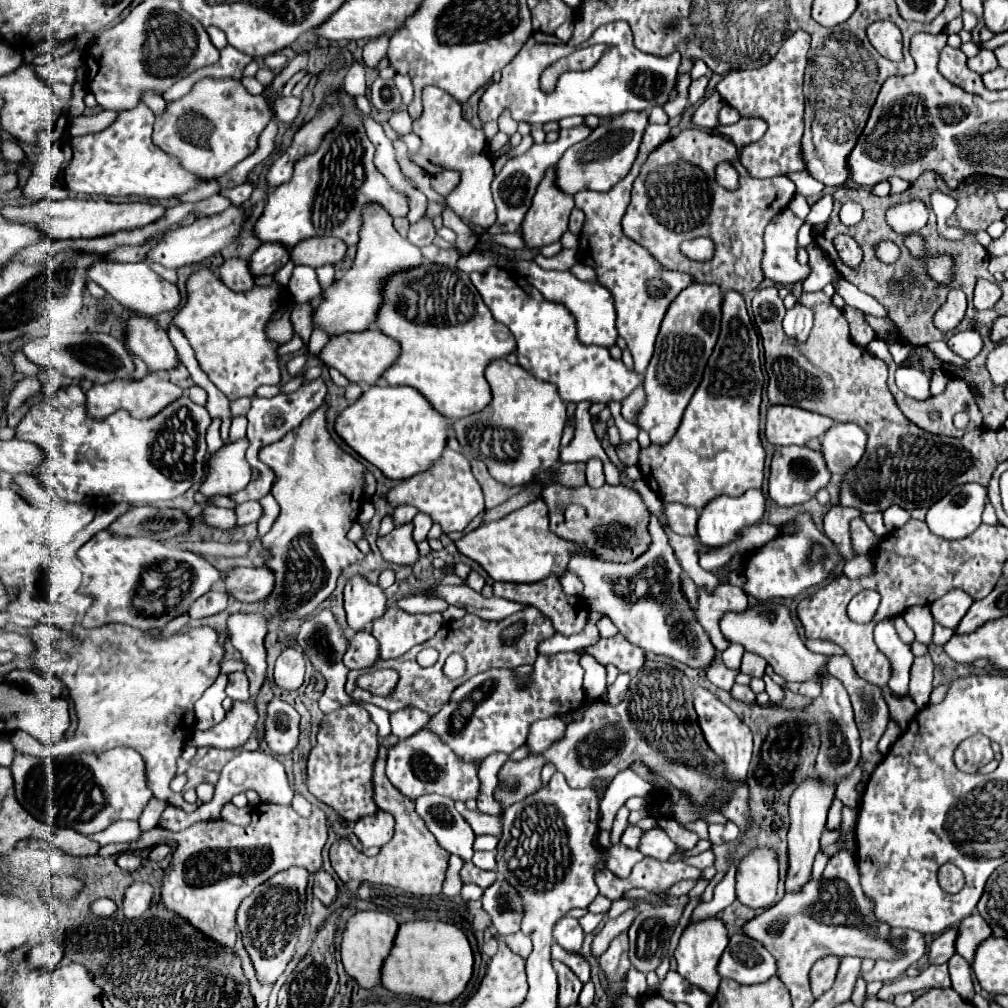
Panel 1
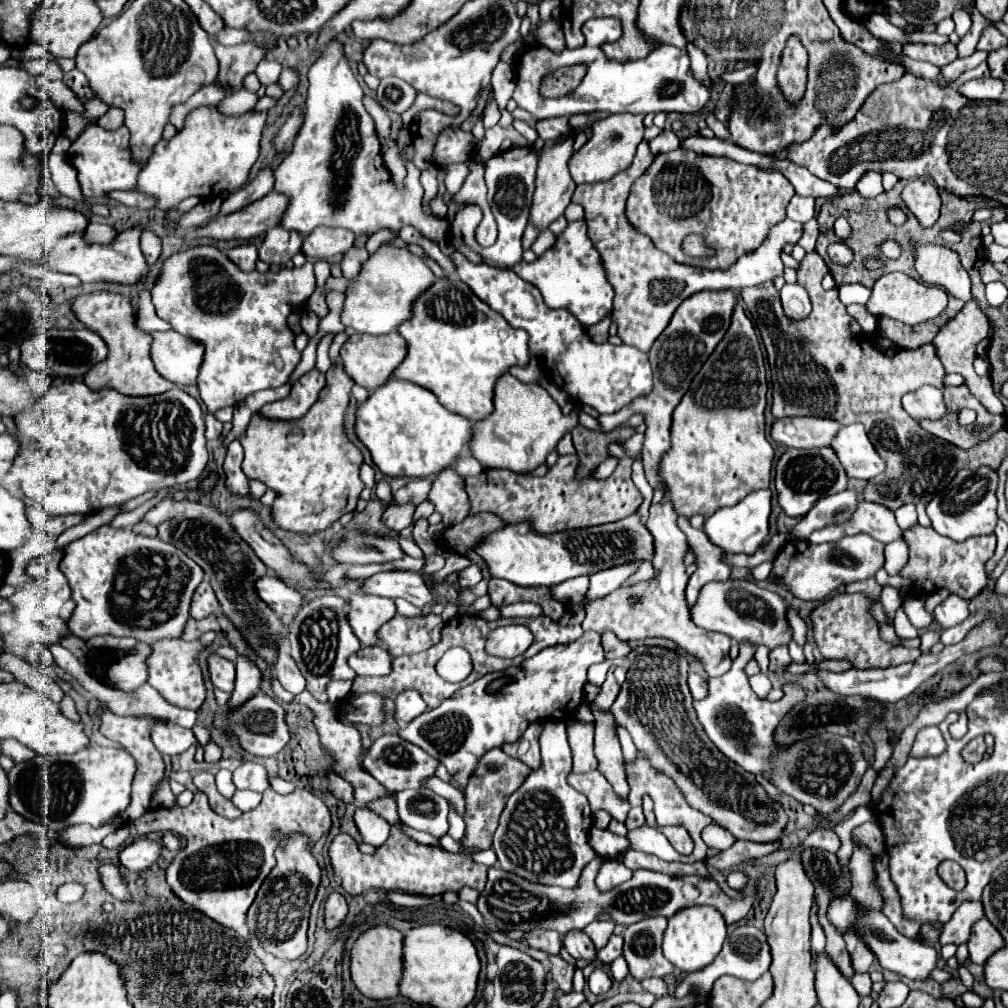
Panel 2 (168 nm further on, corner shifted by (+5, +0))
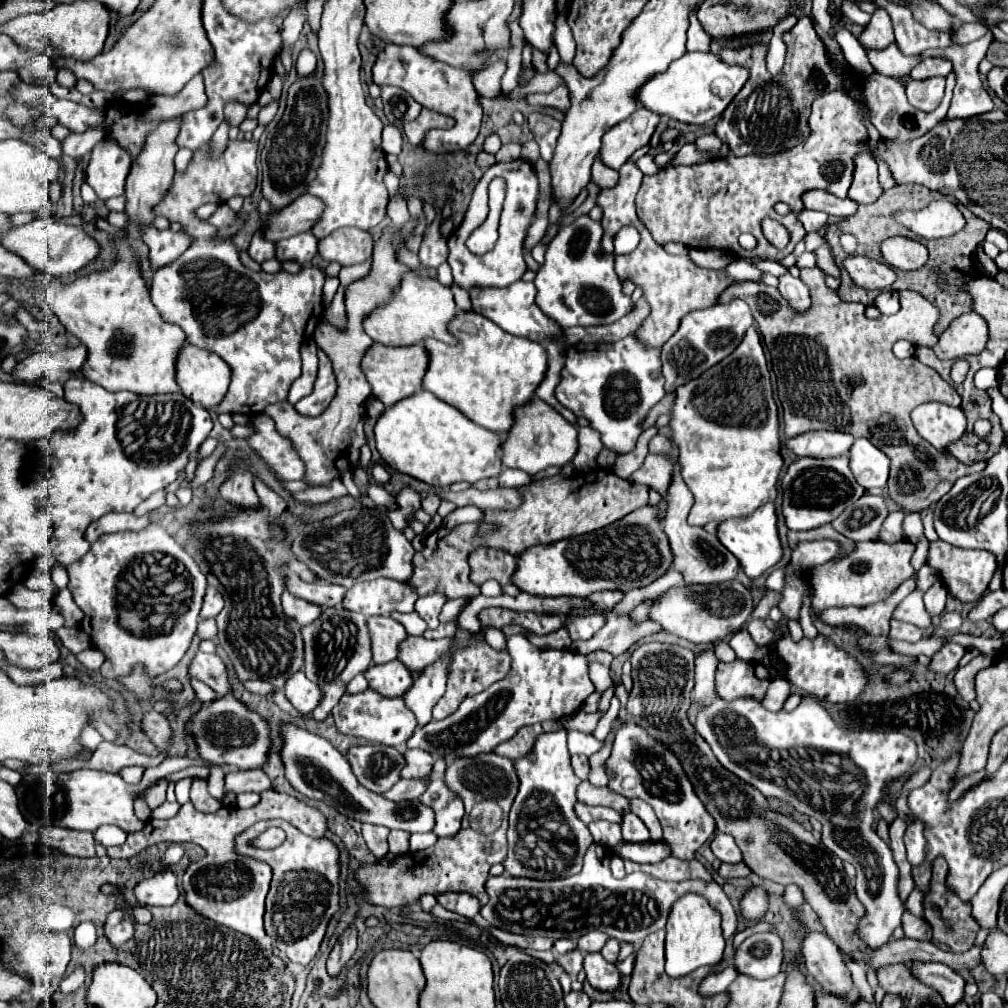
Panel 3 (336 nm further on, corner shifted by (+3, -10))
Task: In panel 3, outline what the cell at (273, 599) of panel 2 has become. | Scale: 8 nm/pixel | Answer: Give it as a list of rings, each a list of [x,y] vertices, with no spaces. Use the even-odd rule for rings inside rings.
[[[283,593],[283,609],[289,617],[293,617],[301,627],[313,623],[313,619],[317,619],[317,615],[321,615],[321,607],[309,603],[309,601],[303,601],[303,599],[297,599],[295,595],[291,593]]]

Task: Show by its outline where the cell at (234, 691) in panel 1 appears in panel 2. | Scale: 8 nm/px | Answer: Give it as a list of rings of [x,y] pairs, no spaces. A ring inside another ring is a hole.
[[[211,655],[209,657],[209,675],[211,675],[211,683],[225,691],[225,693],[233,693],[235,687],[235,665],[219,655]]]

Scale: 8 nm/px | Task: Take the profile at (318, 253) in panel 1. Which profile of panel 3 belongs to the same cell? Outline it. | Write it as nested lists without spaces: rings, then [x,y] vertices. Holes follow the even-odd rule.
[[[341,227],[319,241],[319,255],[341,265],[357,265],[373,255],[373,235],[355,227]]]

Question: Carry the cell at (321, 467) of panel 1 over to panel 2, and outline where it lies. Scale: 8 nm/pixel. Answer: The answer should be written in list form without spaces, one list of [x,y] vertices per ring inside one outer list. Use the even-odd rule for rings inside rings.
[[[335,365],[327,371],[327,385],[307,415],[287,423],[253,415],[247,435],[241,439],[245,449],[243,473],[277,493],[271,517],[283,531],[295,535],[321,533],[357,507],[363,491],[363,481],[359,479],[363,457],[343,433],[343,415],[353,385],[353,379],[343,367]]]

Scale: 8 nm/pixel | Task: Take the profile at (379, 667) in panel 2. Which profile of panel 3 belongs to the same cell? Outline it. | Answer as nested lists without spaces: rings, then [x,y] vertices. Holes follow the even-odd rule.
[[[389,661],[383,665],[373,665],[365,671],[369,687],[385,697],[403,697],[413,685],[413,673],[401,661]]]

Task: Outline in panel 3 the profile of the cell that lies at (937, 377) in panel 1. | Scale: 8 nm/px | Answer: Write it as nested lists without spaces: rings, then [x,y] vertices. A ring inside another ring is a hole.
[[[985,367],[975,373],[975,387],[977,389],[989,389],[989,387],[997,387],[997,385],[999,385],[999,369]]]

